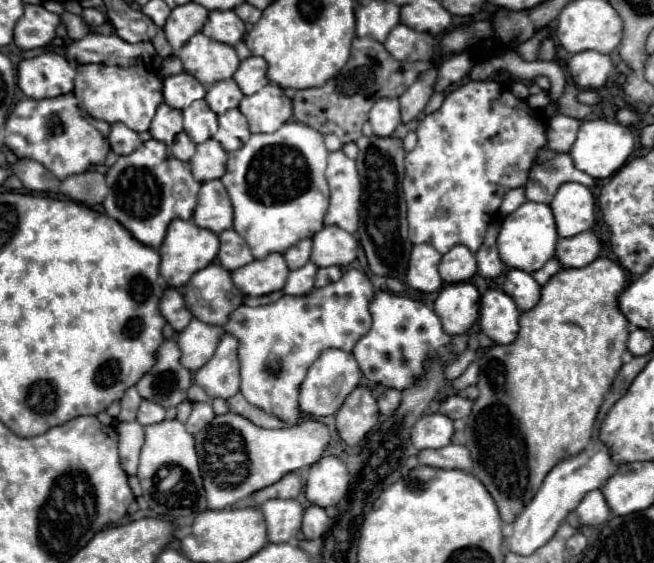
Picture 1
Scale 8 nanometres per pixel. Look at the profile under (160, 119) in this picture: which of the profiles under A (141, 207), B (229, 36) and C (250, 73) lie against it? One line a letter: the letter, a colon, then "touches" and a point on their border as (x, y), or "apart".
A: touches (161, 141)
B: apart
C: apart

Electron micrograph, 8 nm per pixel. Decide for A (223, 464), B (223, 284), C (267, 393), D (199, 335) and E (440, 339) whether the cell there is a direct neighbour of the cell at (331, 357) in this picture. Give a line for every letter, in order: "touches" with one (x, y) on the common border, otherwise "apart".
A: touches (314, 417)
B: apart
C: touches (307, 372)
D: apart
E: touches (357, 364)

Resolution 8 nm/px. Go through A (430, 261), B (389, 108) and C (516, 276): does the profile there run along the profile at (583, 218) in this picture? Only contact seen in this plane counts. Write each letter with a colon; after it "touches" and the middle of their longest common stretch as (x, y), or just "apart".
A: apart
B: apart
C: apart

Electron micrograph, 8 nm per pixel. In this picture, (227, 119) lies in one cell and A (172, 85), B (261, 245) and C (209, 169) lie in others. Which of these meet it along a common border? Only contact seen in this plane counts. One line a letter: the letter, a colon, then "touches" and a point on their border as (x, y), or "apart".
A: apart
B: touches (241, 146)
C: touches (220, 144)

